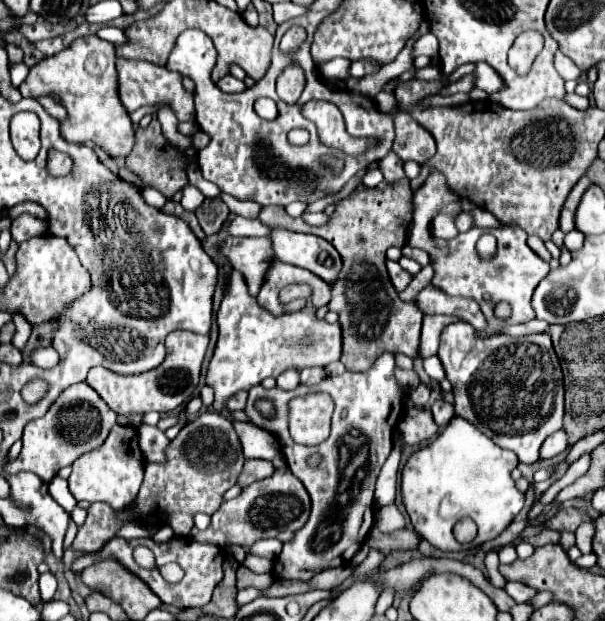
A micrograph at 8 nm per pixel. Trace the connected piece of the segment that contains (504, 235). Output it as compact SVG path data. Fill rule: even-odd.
M432 171L428 175L428 179L424 181L424 185L420 189L416 189L412 193L412 221L408 225L408 233L406 233L406 245L410 247L420 247L430 255L430 265L434 269L434 277L432 277L432 285L448 295L464 295L474 299L486 321L488 327L484 331L478 331L478 335L482 339L488 339L494 335L494 329L500 329L502 323L506 325L516 325L516 323L528 323L534 317L534 311L530 307L530 299L532 299L532 291L536 289L536 285L540 283L540 279L550 271L548 263L542 261L528 245L526 245L526 233L516 227L516 225L502 225L502 227L494 227L494 229L482 229L482 227L472 227L466 233L460 233L458 237L444 241L432 235L430 231L430 223L436 215L436 211L420 211L420 207L436 207L436 191L450 191L448 183L444 181L446 177L438 171ZM482 233L490 233L496 237L496 253L490 259L480 259L480 255L476 253L476 241L480 239ZM484 295L490 295L492 303L498 301L506 301L512 305L512 317L508 321L500 321L496 317L492 317L492 305L486 305Z

